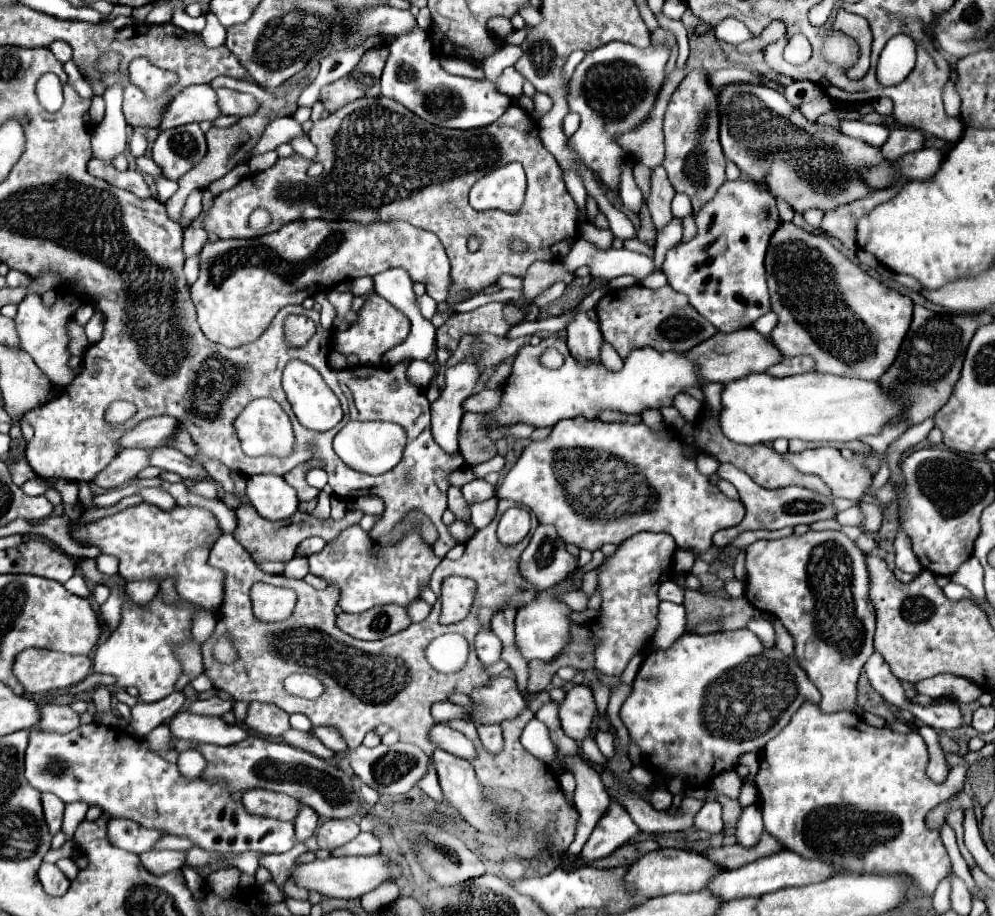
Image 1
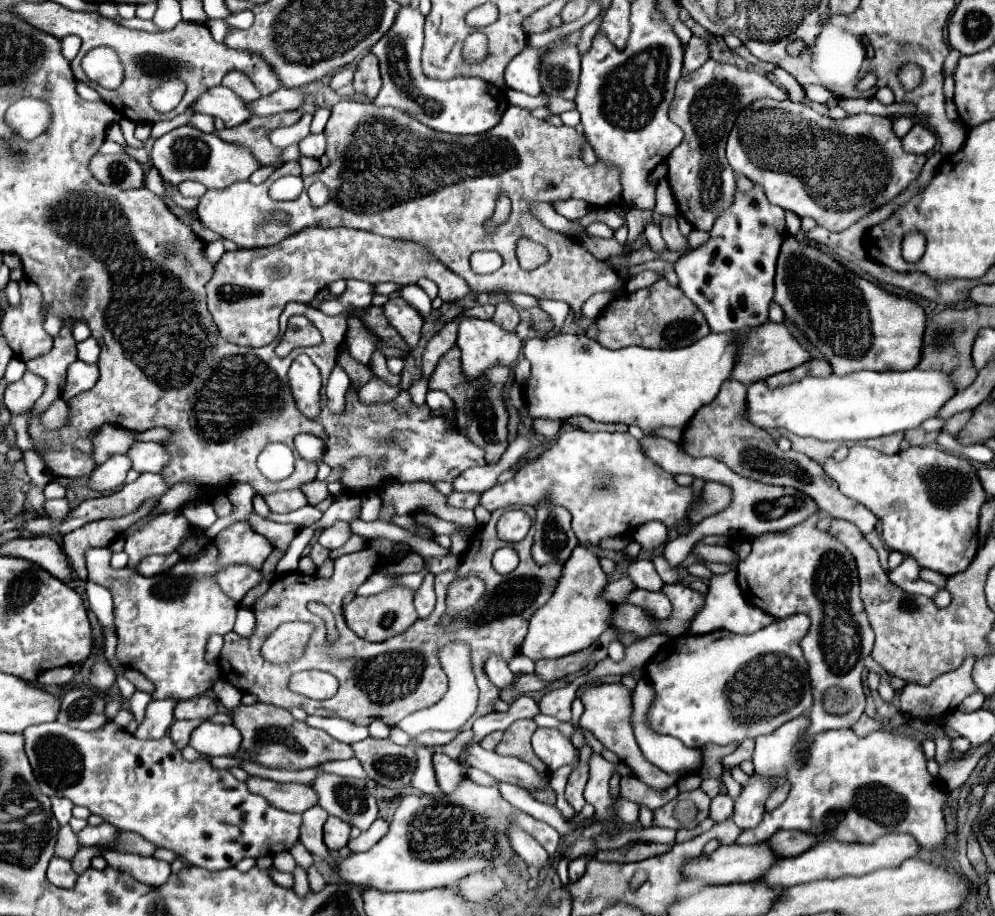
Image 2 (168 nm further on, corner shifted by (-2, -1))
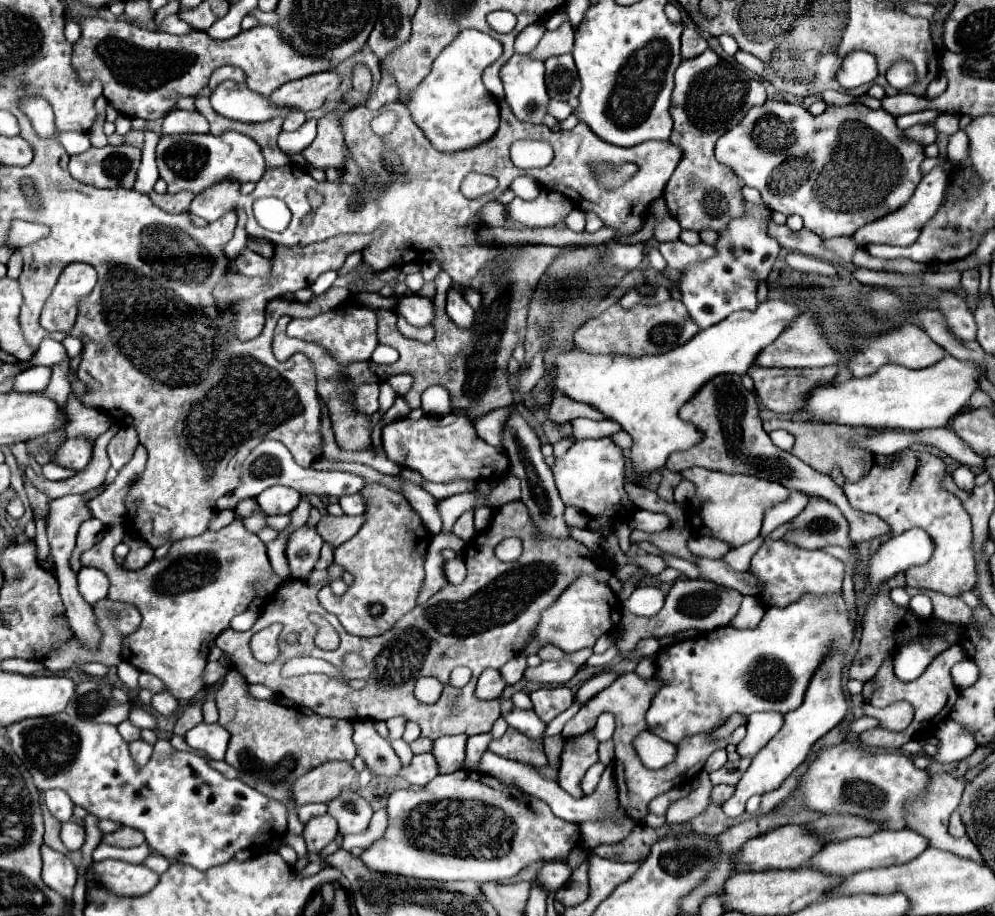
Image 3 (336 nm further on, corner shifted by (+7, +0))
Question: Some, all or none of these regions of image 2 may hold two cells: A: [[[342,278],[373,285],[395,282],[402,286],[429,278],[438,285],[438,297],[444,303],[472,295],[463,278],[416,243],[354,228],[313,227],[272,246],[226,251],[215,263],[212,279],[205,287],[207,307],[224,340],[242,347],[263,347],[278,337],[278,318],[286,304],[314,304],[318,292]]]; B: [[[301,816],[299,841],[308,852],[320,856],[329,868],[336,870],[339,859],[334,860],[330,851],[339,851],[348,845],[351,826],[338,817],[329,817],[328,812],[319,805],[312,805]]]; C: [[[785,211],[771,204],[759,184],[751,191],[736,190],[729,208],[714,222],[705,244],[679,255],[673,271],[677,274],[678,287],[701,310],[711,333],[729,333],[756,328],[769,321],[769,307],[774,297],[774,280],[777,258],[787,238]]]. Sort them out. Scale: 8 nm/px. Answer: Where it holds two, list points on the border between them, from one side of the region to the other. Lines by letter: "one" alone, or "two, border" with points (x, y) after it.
A: one
B: two, border (328, 816), (322, 825), (322, 839), (330, 850)
C: one

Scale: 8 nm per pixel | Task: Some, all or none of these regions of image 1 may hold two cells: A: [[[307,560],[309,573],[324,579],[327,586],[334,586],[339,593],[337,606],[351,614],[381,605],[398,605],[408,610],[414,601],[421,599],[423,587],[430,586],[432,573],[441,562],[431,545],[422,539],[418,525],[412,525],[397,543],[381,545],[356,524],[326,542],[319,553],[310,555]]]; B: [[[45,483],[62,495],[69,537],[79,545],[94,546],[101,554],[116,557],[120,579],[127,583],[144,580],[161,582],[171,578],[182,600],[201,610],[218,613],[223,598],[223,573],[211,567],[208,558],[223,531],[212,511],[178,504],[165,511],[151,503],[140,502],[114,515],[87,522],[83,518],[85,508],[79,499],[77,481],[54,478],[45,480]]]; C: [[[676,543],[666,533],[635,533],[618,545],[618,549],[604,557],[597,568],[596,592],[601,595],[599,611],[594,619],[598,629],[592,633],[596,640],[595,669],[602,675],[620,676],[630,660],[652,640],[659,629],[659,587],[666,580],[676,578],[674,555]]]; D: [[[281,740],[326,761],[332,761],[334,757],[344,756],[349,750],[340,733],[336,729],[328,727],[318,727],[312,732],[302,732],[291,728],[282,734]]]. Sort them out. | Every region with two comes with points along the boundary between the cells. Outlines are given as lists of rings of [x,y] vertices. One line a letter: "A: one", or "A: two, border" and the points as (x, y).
A: one
B: one
C: one
D: two, border (312, 732), (323, 744), (341, 755)

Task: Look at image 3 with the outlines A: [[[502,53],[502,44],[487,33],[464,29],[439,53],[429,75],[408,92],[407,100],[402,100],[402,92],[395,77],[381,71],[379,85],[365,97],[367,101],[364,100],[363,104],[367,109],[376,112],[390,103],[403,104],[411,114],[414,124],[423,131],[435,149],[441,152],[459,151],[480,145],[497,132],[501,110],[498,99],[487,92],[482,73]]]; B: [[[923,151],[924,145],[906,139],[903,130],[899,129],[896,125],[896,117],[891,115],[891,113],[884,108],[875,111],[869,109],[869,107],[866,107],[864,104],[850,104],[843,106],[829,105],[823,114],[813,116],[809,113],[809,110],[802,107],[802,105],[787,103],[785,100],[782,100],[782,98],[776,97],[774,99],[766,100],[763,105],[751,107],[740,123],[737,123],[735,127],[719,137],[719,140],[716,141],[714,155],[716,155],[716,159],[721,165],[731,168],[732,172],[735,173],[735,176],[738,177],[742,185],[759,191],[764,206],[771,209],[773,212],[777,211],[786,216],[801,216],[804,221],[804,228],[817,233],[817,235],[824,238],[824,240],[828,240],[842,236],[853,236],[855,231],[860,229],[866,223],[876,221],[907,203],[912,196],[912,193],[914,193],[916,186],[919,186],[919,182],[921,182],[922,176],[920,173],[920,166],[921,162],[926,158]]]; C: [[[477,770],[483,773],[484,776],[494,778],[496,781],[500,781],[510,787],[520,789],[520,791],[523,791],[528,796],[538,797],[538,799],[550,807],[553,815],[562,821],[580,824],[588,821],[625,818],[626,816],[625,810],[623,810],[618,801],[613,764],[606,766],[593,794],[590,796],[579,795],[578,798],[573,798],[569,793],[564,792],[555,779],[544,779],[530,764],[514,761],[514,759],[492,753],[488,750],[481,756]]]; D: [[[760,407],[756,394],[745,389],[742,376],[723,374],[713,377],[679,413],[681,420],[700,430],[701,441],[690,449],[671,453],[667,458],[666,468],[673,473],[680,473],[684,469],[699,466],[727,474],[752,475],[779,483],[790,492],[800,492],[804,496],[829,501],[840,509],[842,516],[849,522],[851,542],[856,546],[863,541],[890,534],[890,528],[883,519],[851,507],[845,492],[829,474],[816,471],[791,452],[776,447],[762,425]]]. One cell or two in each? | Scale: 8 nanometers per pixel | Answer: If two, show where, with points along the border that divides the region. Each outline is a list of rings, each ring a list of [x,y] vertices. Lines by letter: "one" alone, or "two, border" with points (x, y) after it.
A: one
B: one
C: one
D: one

